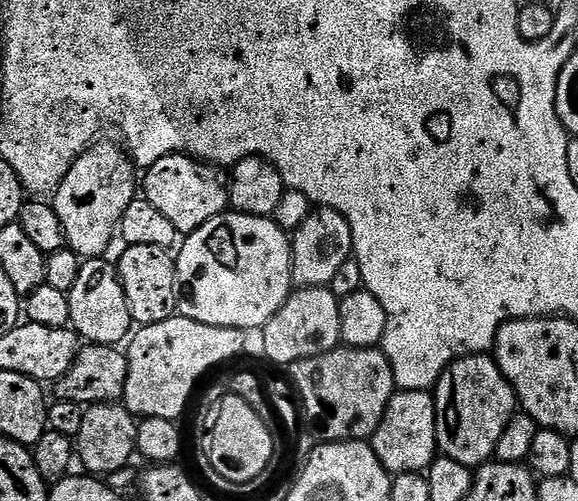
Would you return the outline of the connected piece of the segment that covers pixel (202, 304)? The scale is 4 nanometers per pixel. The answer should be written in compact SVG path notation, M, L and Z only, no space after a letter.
M225 212L214 216L202 228L179 243L176 259L178 314L218 328L259 331L282 308L294 289L292 280L292 243L289 235L271 217Z

